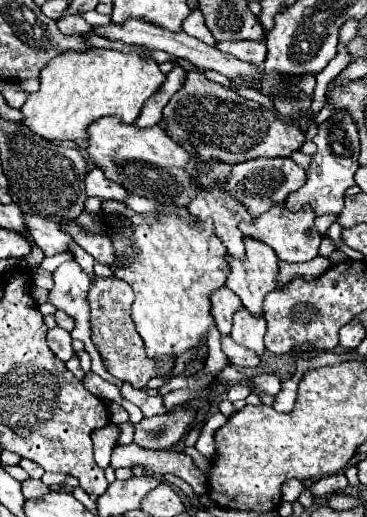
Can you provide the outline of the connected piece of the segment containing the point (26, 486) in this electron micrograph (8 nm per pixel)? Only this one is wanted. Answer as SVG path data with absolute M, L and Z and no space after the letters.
M27 479L21 483L21 487L23 487L23 495L27 499L37 499L39 495L47 495L51 491L47 485L41 483L41 479Z

